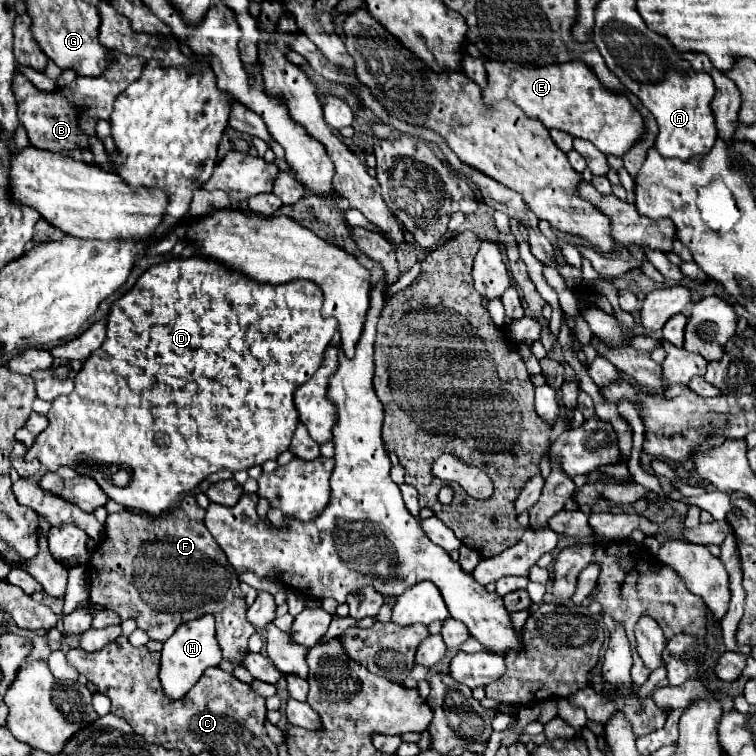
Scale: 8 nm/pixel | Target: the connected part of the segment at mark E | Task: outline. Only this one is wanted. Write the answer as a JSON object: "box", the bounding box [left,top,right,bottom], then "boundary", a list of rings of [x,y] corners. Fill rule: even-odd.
{"box":[482,59,646,157],"boundary":[[[580,59],[566,61],[564,65],[546,67],[520,67],[510,69],[498,61],[486,61],[488,85],[482,91],[488,105],[508,99],[516,103],[526,115],[538,117],[548,129],[566,131],[572,137],[590,141],[604,155],[624,157],[632,145],[646,135],[646,125],[638,109],[628,97],[606,89],[596,73]]]}

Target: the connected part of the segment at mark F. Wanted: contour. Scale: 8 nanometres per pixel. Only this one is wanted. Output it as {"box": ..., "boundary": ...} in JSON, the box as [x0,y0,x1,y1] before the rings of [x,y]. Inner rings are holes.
{"box":[88,495,254,665],"boundary":[[[186,495],[182,503],[158,517],[130,511],[108,515],[102,543],[108,543],[108,547],[100,547],[88,565],[94,603],[118,613],[120,619],[136,619],[138,629],[160,643],[174,633],[178,623],[214,615],[222,657],[232,665],[242,665],[254,625],[246,619],[246,601],[240,593],[238,575],[224,557],[224,551],[212,541],[204,525],[204,509],[192,495]],[[110,543],[120,543],[118,551],[112,551]],[[218,605],[224,607],[218,609]]]}

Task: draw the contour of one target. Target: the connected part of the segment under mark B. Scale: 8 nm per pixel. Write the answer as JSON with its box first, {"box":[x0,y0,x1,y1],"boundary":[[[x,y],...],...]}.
{"box":[12,53,144,155],"boundary":[[[116,53],[116,61],[108,67],[108,73],[102,73],[100,77],[76,77],[74,83],[70,83],[64,89],[58,89],[54,93],[38,91],[24,75],[16,75],[12,83],[12,91],[16,95],[18,103],[18,119],[28,131],[28,139],[34,147],[46,149],[46,151],[66,151],[72,155],[80,153],[80,145],[88,147],[88,135],[94,133],[98,119],[108,119],[112,113],[112,105],[116,97],[140,77],[144,59],[142,57],[130,57],[124,53]]]}

